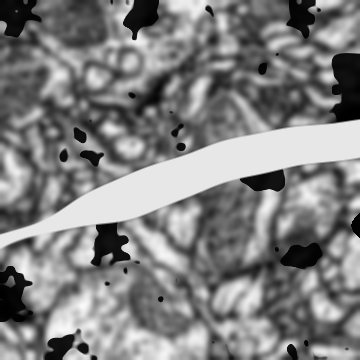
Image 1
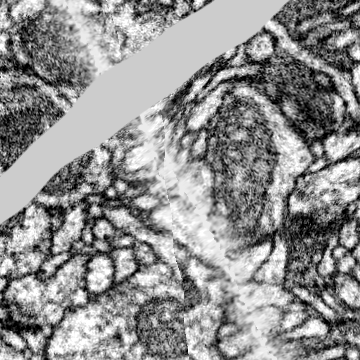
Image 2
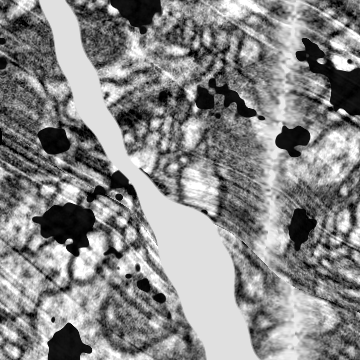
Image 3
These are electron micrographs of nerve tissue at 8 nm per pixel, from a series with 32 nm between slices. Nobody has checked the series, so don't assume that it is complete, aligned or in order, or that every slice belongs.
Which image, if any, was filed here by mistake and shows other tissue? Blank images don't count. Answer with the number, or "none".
none

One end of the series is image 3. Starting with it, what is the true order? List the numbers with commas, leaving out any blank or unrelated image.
3, 2, 1

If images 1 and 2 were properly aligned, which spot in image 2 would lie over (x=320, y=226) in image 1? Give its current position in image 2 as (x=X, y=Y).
(x=330, y=215)

